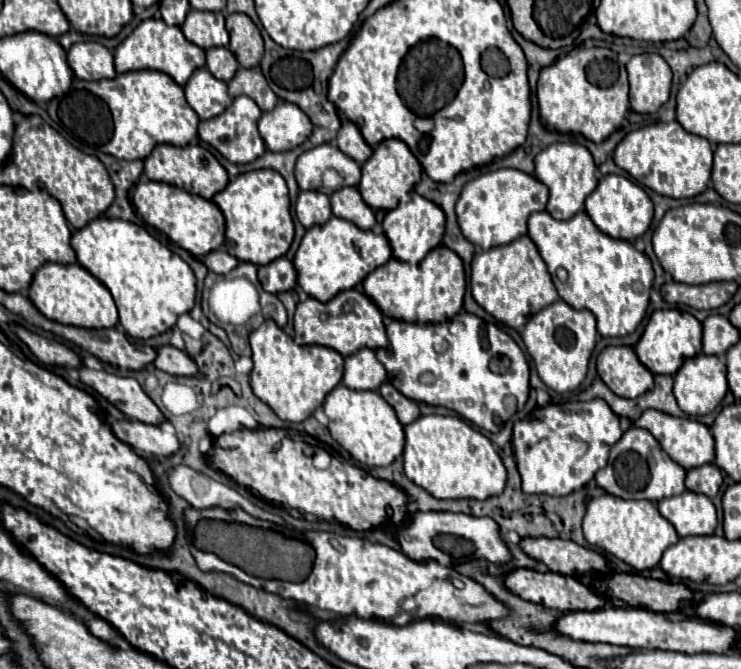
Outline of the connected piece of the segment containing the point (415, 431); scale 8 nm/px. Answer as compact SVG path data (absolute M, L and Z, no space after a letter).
M427 415L405 425L405 475L437 499L487 499L501 495L507 471L493 443L459 417Z

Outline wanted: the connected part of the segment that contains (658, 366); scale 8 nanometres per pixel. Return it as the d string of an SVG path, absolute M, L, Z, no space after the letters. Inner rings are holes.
M677 309L655 311L649 317L645 333L635 345L639 361L655 375L675 375L681 363L689 357L701 353L701 323L691 313L681 313Z

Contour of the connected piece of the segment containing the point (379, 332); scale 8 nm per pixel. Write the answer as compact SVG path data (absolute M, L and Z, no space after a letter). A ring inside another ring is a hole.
M359 289L341 291L327 303L321 303L313 297L307 297L297 305L295 311L295 343L297 345L325 345L335 349L341 355L353 355L359 349L381 349L387 347L387 335L383 325L383 313L379 307Z

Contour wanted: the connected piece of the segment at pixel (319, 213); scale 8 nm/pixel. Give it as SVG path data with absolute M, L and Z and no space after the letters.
M301 191L295 205L295 215L305 229L325 223L331 217L329 197L319 191Z

